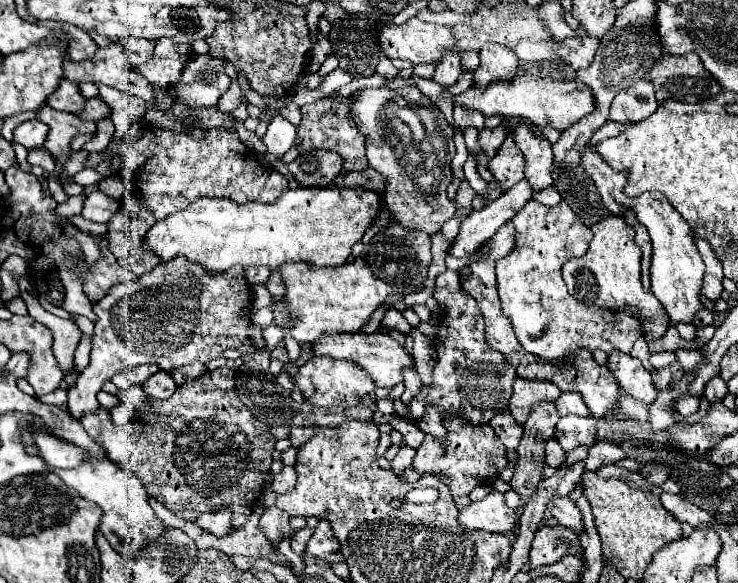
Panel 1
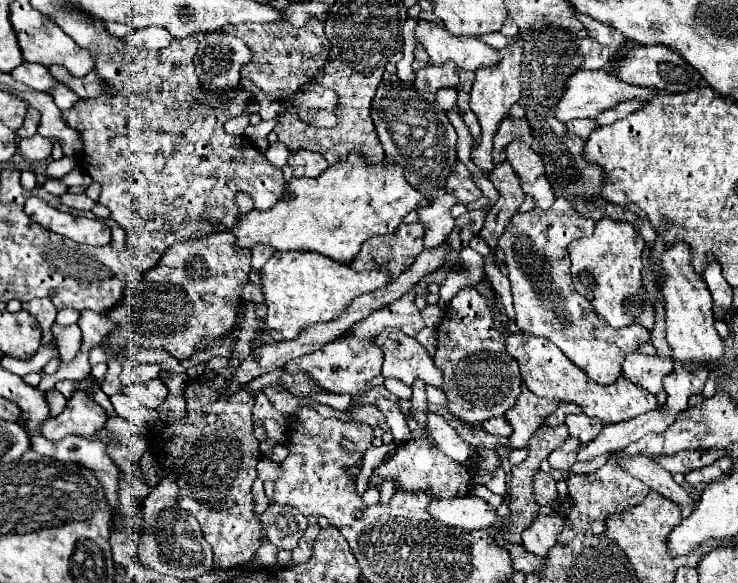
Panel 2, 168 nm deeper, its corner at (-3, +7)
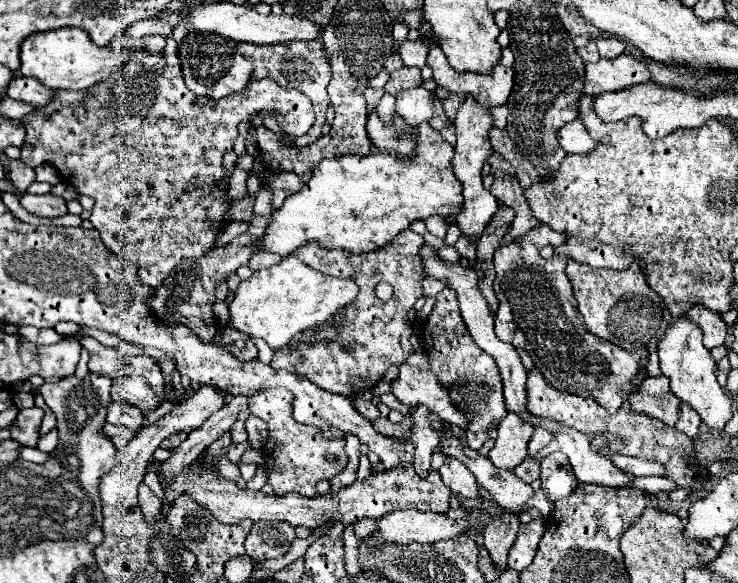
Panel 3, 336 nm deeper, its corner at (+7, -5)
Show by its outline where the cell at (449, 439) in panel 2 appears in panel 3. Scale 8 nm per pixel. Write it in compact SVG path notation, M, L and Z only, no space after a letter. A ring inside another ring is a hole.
M444 454L444 466L438 470L442 482L456 494L464 498L478 498L478 484L472 472L460 462Z

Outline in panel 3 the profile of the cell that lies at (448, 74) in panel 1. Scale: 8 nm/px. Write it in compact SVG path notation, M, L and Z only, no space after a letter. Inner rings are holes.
M416 86L410 90L400 90L396 94L396 114L400 114L410 126L420 126L434 114L434 92Z

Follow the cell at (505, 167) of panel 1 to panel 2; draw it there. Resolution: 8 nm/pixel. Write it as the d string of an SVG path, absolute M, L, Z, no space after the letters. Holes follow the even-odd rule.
M508 162L494 166L492 176L488 178L498 188L500 200L490 208L484 228L480 230L480 236L492 248L496 260L504 264L504 252L498 248L498 238L504 232L508 220L520 210L520 204L524 202L524 192L520 188L520 180L516 180L516 172L508 168Z

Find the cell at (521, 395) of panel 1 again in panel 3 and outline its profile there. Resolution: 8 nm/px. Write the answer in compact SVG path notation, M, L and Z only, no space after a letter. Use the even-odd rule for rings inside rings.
M512 412L498 424L496 444L490 450L490 460L498 468L514 470L526 456L526 444L530 442L534 426L520 420L520 416L512 416Z

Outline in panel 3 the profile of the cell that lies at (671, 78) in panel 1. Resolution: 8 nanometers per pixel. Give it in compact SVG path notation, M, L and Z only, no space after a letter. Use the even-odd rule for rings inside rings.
M622 54L616 60L600 58L596 64L586 64L584 94L598 96L602 92L618 92L644 82L652 82L652 78L642 58L632 54Z

